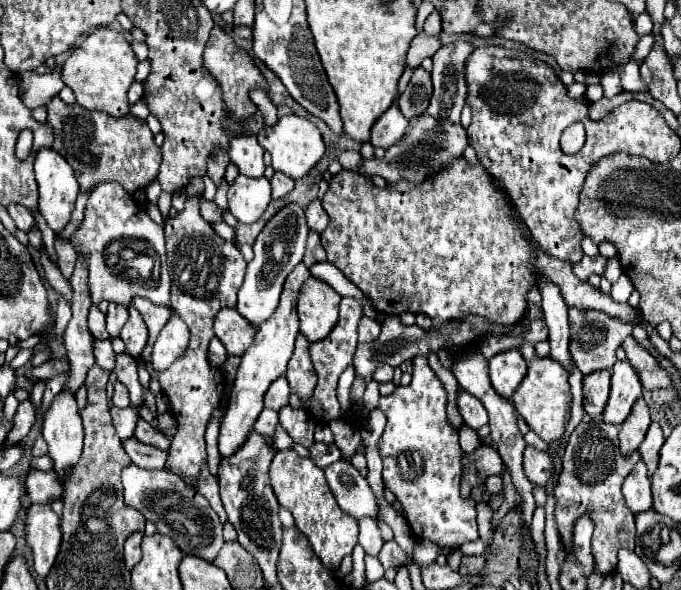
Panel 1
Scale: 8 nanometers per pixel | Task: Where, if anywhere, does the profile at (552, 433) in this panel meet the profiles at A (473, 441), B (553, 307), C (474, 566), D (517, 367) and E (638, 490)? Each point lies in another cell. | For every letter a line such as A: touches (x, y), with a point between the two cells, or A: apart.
A: apart
B: touches (560, 364)
C: apart
D: touches (520, 381)
E: apart

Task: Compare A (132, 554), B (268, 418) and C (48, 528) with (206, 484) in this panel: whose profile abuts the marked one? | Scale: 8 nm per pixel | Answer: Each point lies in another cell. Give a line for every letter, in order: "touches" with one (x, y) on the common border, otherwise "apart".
A: apart
B: apart
C: apart

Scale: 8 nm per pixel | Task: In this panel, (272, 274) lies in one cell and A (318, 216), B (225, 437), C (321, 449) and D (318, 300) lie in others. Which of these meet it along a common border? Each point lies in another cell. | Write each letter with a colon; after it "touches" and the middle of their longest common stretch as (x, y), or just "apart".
A: touches (305, 220)
B: touches (280, 295)
C: apart
D: apart

